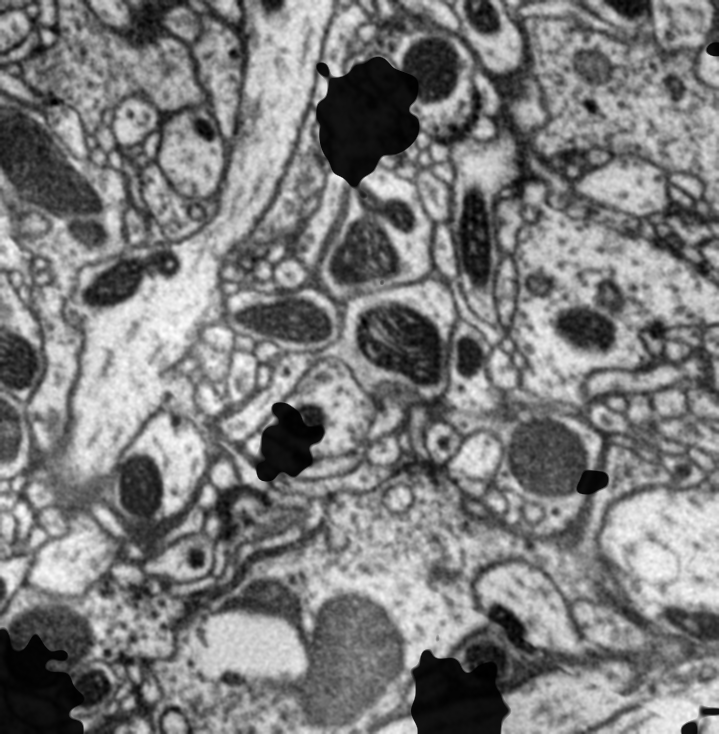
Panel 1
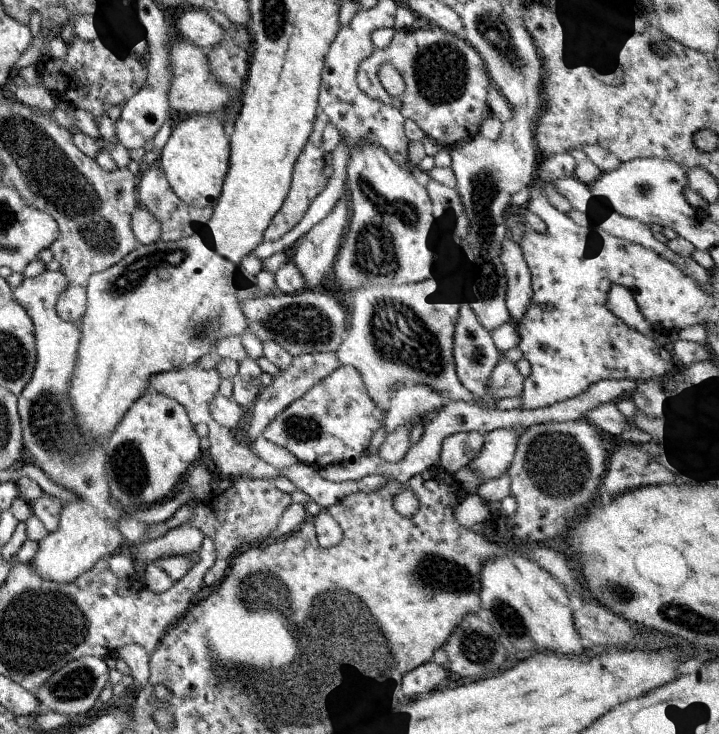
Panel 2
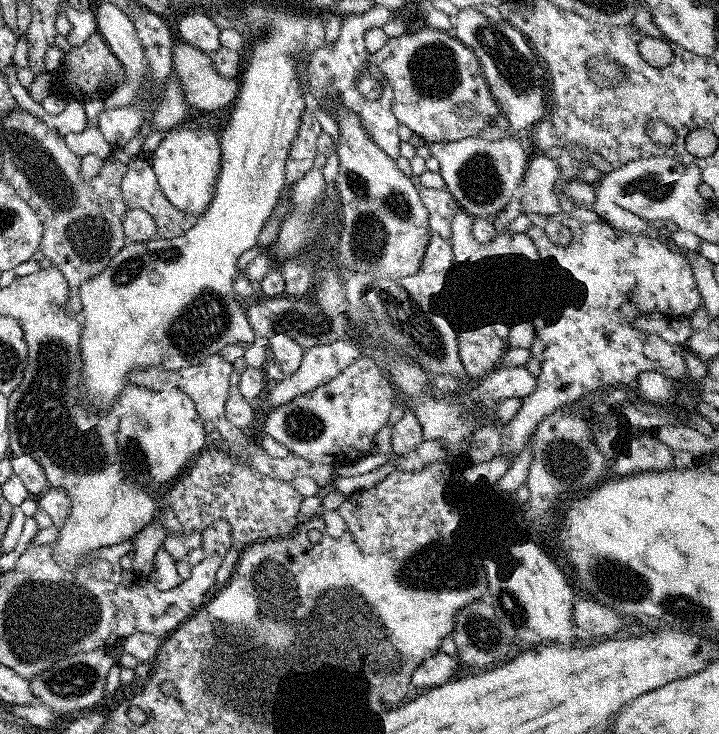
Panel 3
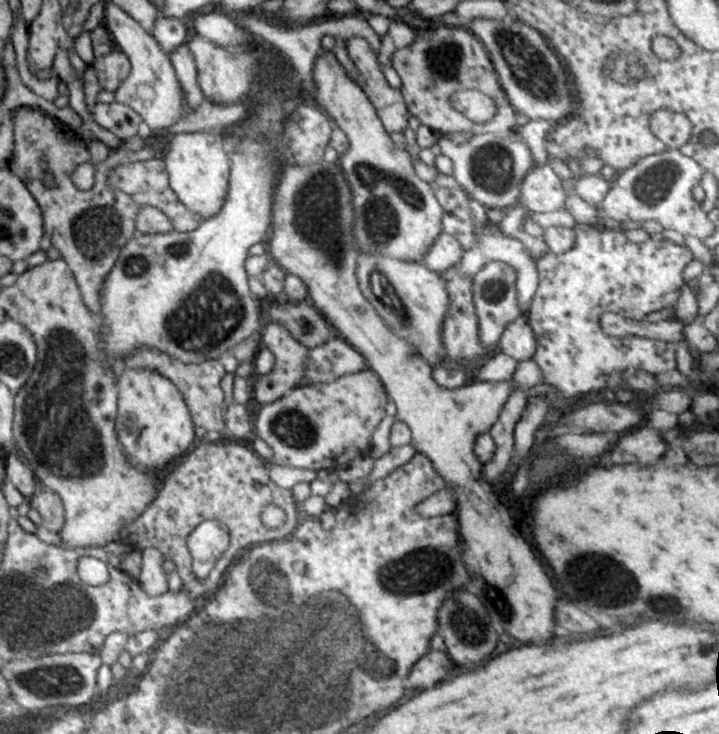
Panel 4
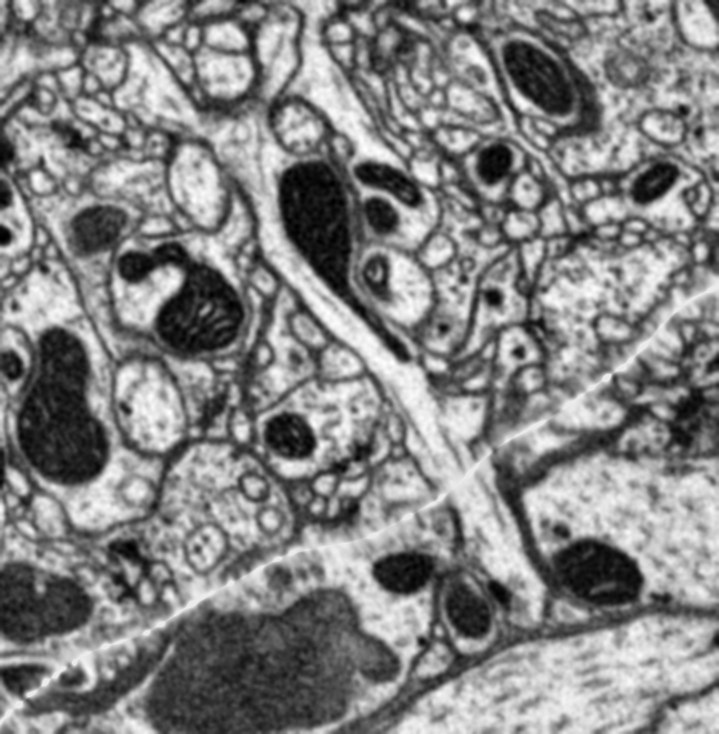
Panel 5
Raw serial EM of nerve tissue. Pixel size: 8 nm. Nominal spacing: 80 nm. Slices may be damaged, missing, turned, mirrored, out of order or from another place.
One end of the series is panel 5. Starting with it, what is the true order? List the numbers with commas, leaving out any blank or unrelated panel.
5, 4, 3, 2, 1

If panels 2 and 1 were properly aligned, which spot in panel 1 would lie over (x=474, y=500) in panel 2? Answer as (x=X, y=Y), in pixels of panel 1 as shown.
(x=466, y=494)

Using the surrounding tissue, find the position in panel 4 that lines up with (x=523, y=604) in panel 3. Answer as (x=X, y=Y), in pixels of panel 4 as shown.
(x=515, y=607)

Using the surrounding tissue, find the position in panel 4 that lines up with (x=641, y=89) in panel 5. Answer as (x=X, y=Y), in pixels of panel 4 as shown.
(x=646, y=86)

